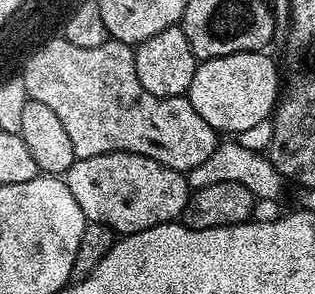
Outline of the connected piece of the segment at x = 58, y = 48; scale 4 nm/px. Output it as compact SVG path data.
M50 40L43 43L43 45L46 47L46 52L52 56L52 60L50 60L52 76L46 76L46 80L54 78L54 108L50 109L56 113L58 121L66 127L66 132L70 136L70 144L73 146L77 158L102 156L103 154L113 154L114 152L141 154L166 168L181 172L198 168L198 164L202 164L202 160L210 160L210 156L218 145L218 132L214 128L210 128L210 124L206 124L206 120L202 120L202 116L198 116L198 112L194 112L194 108L188 103L187 97L159 98L150 92L146 92L146 88L142 88L142 83L138 81L138 72L134 68L133 47L127 46L125 42L113 42L111 40L98 44L98 48L77 48L75 44L70 44L66 40Z

